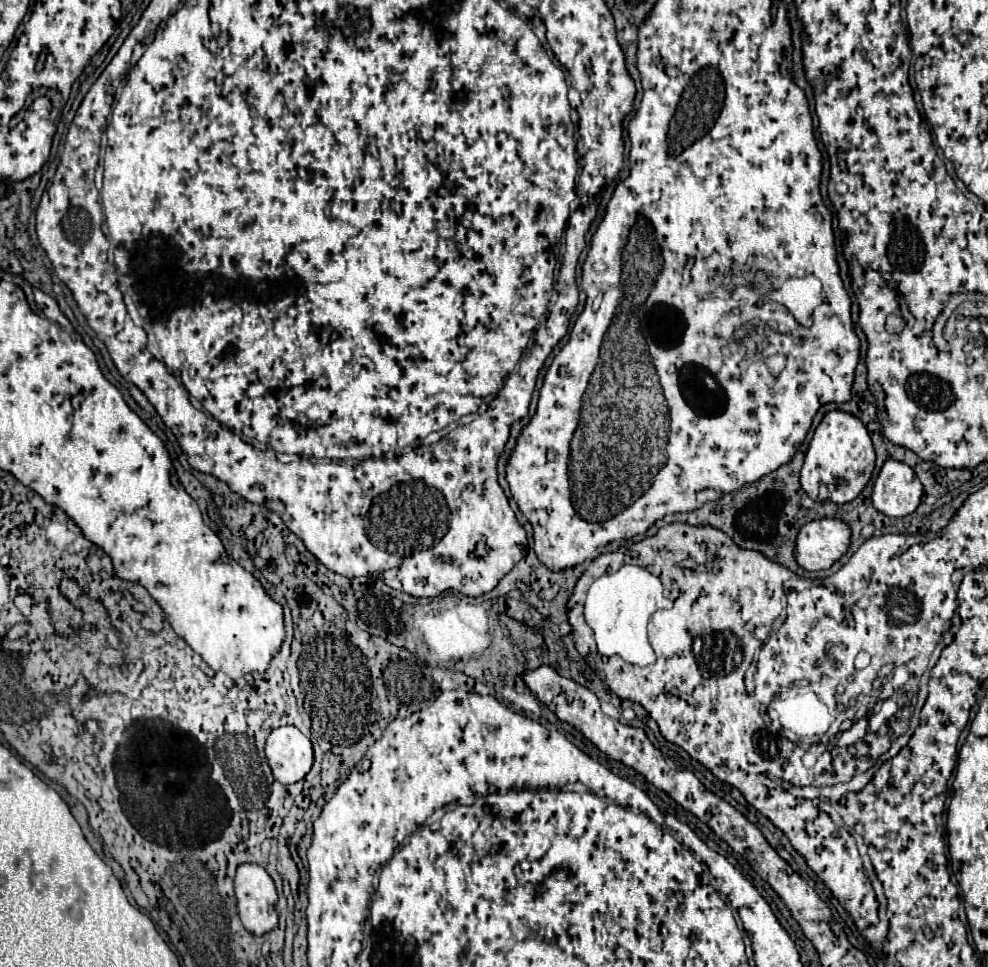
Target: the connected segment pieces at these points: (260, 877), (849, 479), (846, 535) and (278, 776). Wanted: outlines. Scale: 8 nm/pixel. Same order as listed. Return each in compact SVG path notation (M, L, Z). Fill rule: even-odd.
M244 863L234 877L238 915L246 931L252 935L266 935L278 925L276 887L264 867Z
M842 411L826 413L822 423L814 431L814 437L810 441L810 447L806 451L806 459L800 471L800 485L808 493L808 497L816 501L820 483L826 483L834 503L840 503L840 505L850 503L862 493L862 489L870 481L872 471L874 471L874 447L862 421ZM836 479L846 481L846 485L834 487Z
M840 519L806 523L796 539L796 563L806 571L830 569L850 545L850 529Z
M292 725L274 729L266 739L264 751L274 779L284 785L302 781L312 767L312 743Z

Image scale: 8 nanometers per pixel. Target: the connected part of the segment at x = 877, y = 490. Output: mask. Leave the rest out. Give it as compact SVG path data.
M888 459L874 483L872 503L888 517L904 517L916 511L922 499L922 483L916 473L894 459Z

